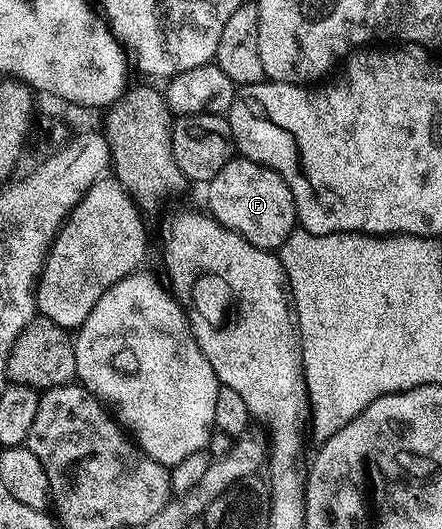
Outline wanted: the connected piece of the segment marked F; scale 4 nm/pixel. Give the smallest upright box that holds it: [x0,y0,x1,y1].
[205,156,297,251]

